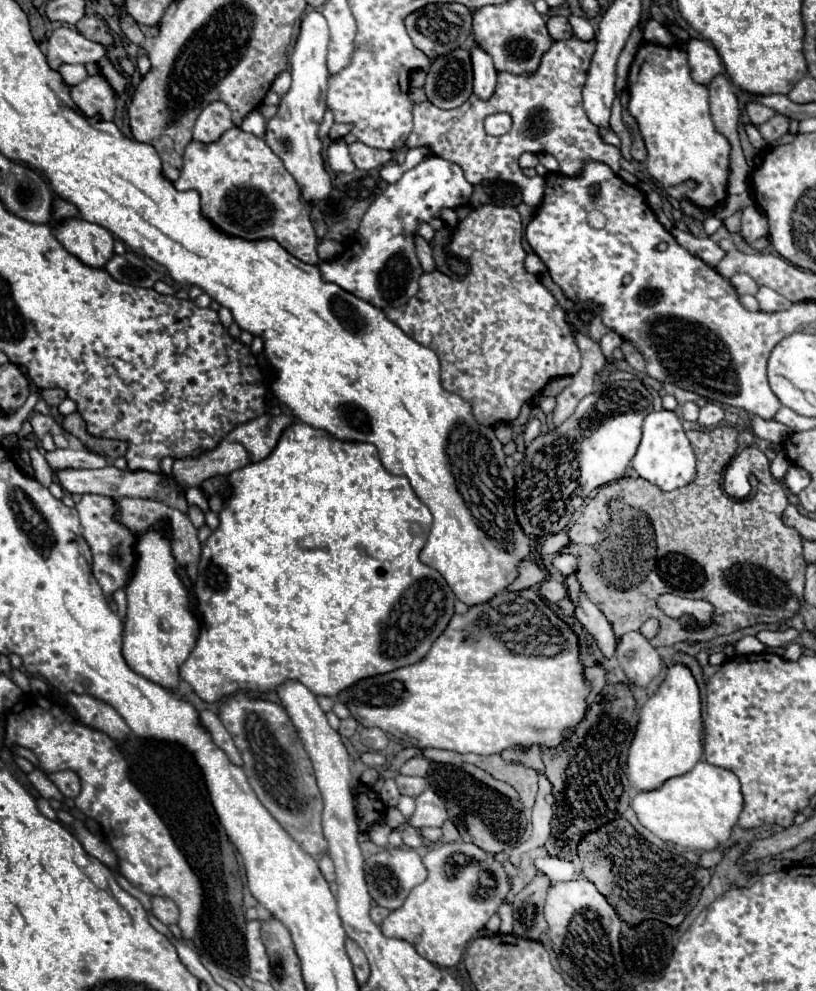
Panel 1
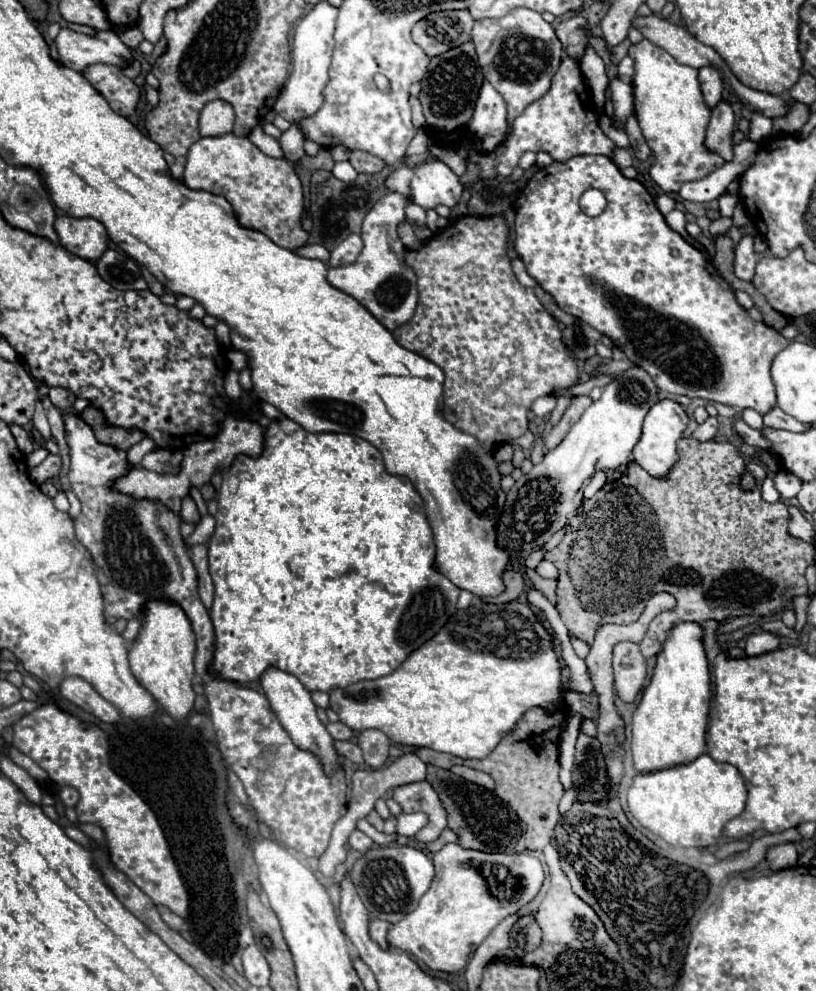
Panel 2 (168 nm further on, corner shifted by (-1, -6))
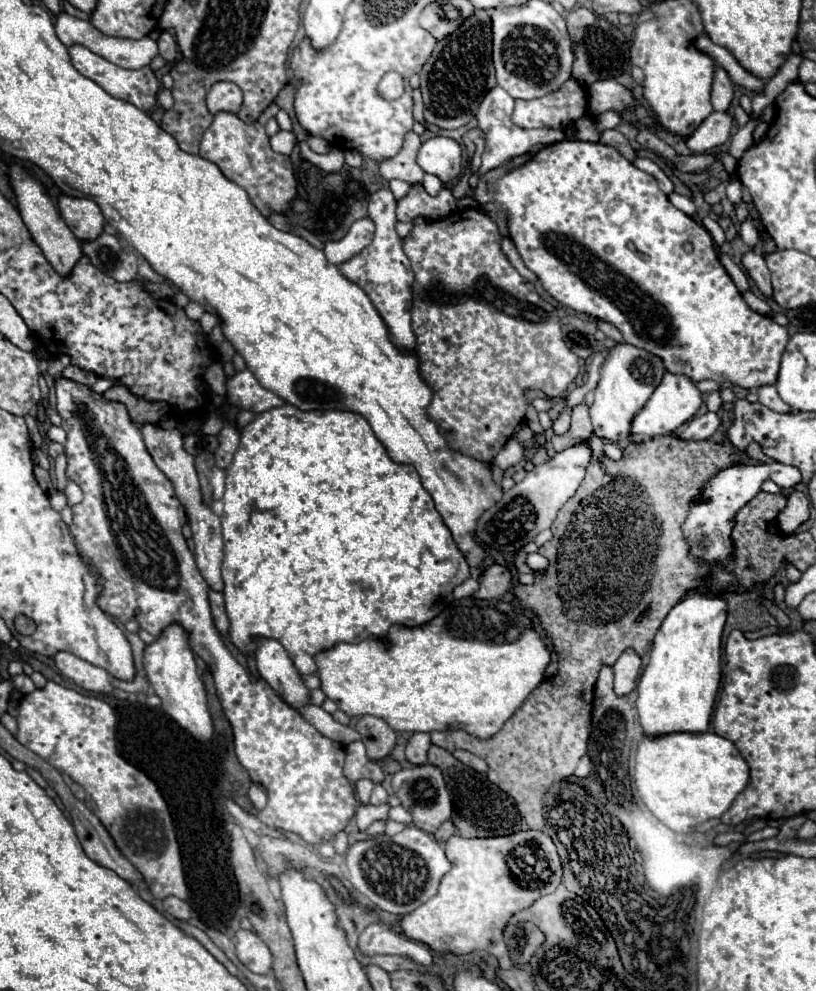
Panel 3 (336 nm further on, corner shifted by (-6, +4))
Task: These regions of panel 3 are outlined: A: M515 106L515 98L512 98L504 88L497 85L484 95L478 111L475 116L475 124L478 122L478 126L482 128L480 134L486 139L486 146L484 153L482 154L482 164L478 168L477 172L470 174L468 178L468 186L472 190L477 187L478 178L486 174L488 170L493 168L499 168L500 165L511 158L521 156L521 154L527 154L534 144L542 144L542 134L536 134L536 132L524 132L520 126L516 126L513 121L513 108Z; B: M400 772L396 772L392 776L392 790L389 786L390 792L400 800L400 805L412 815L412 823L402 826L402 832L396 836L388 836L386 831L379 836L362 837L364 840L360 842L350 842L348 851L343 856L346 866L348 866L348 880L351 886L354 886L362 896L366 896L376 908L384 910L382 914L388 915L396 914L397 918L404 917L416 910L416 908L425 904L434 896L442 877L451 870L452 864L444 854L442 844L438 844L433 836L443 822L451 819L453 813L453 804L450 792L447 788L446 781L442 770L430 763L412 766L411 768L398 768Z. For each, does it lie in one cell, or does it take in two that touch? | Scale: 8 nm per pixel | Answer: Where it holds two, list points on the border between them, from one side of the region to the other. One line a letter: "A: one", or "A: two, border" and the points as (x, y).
A: one
B: two, border (412, 822), (422, 829), (432, 835)

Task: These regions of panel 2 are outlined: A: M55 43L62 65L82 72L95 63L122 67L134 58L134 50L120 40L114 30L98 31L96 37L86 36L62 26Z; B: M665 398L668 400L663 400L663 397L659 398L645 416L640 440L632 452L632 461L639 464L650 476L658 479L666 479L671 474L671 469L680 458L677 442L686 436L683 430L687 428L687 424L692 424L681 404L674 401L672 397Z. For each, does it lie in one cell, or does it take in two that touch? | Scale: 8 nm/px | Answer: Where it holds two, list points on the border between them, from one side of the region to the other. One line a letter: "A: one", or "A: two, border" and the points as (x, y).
A: one
B: one

